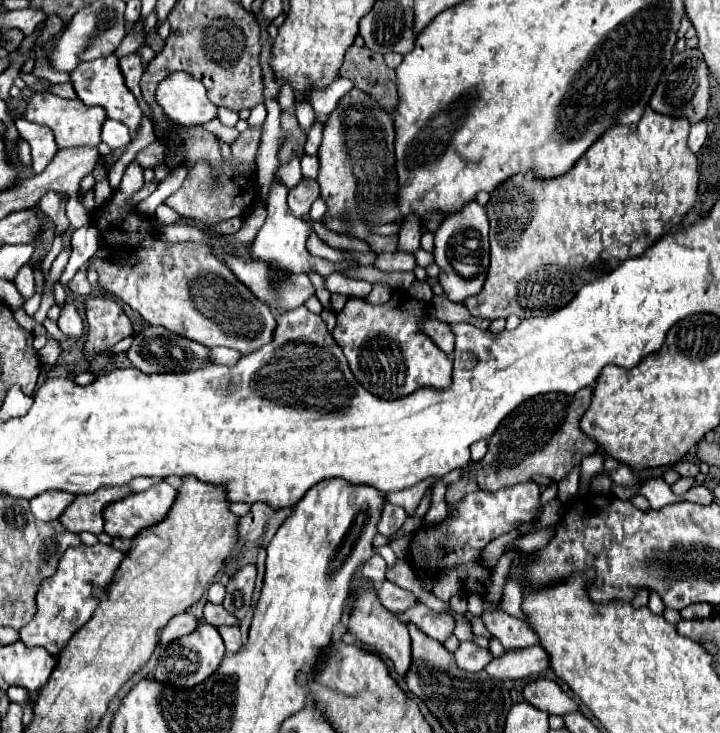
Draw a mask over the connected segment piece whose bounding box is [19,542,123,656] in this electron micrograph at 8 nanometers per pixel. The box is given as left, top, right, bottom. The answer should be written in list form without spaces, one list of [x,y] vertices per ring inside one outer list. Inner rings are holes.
[[[95,544],[95,546],[71,546],[65,550],[65,554],[59,560],[57,572],[43,582],[39,596],[37,596],[37,612],[33,620],[19,630],[21,642],[27,642],[27,646],[41,646],[49,650],[51,654],[59,654],[71,636],[91,618],[95,612],[95,606],[99,606],[99,598],[95,598],[95,588],[107,588],[113,580],[119,564],[123,560],[123,552],[115,550],[107,544]]]

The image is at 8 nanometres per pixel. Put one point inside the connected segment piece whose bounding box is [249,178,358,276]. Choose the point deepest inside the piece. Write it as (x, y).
(281, 241)

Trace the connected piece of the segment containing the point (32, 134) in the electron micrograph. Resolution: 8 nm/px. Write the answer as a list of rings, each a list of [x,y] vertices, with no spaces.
[[[19,116],[15,118],[15,126],[17,126],[17,132],[21,134],[21,138],[29,142],[31,152],[33,152],[33,170],[39,174],[57,152],[53,134],[45,126],[37,126],[37,124],[27,122],[25,118],[19,118]]]

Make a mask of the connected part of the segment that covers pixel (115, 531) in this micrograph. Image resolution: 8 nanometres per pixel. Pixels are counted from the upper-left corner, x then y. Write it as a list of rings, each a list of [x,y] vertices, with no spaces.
[[[161,480],[145,492],[129,494],[127,498],[111,502],[103,510],[105,532],[111,538],[133,538],[139,530],[163,520],[175,496],[177,490],[173,490],[165,480]]]

